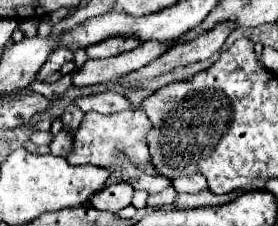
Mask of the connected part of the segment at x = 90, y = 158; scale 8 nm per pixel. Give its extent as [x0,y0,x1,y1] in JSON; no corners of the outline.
[66,91,152,185]

